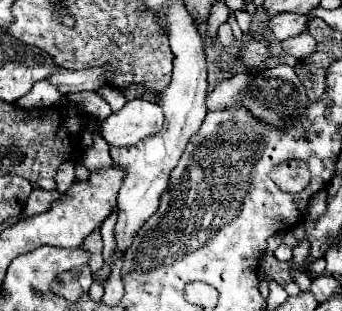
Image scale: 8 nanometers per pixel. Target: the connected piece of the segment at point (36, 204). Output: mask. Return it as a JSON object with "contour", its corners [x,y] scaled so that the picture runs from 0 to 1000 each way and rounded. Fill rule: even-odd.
{"contour":[[[102,605],[102,611],[91,617],[91,630],[85,630],[85,643],[79,643],[79,662],[73,662],[73,675],[61,682],[56,707],[91,701],[91,695],[120,688],[120,682],[137,682],[137,675],[149,669],[155,643],[173,643],[178,630],[184,630],[184,617],[173,617],[173,611],[143,617],[143,611],[126,611],[126,605]]]}

